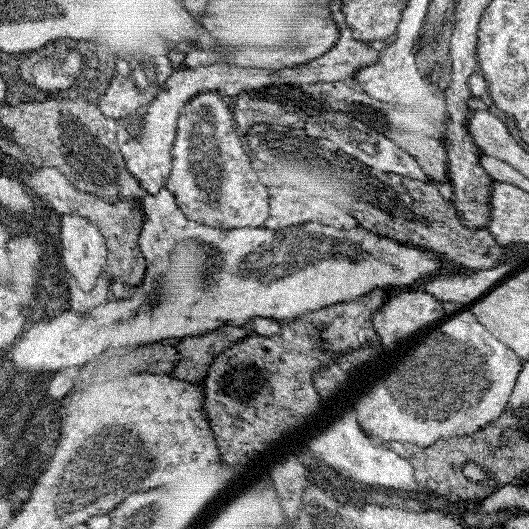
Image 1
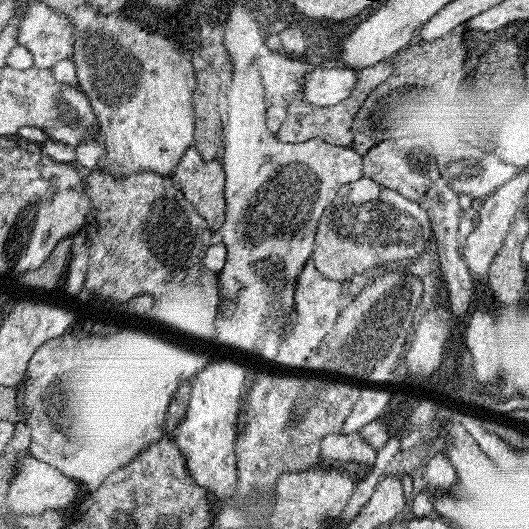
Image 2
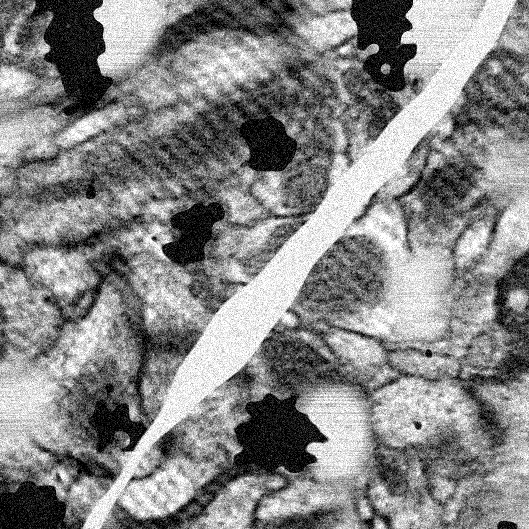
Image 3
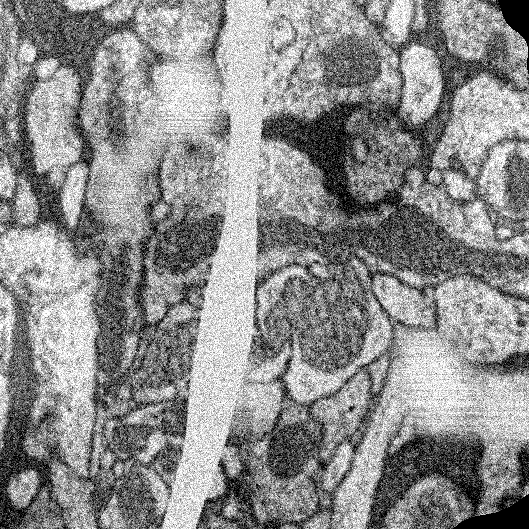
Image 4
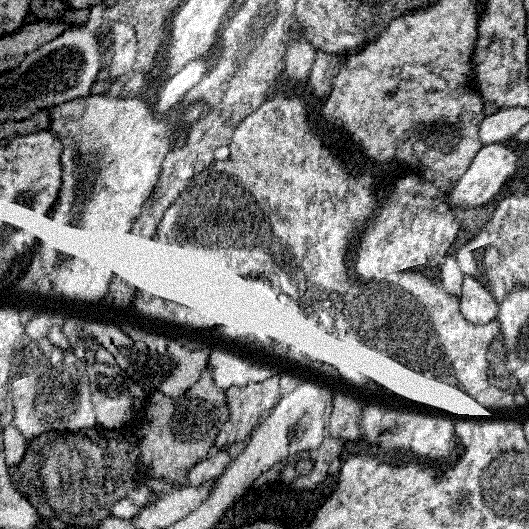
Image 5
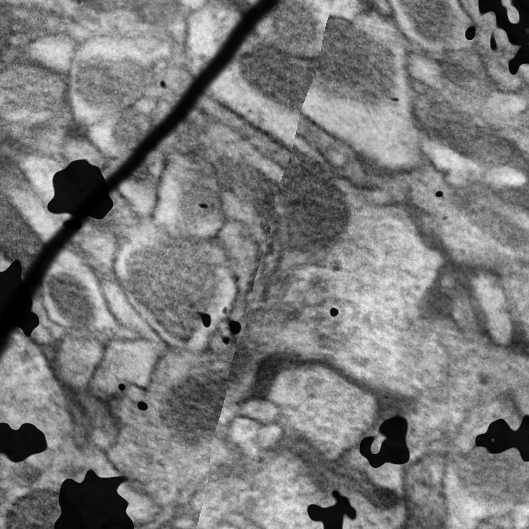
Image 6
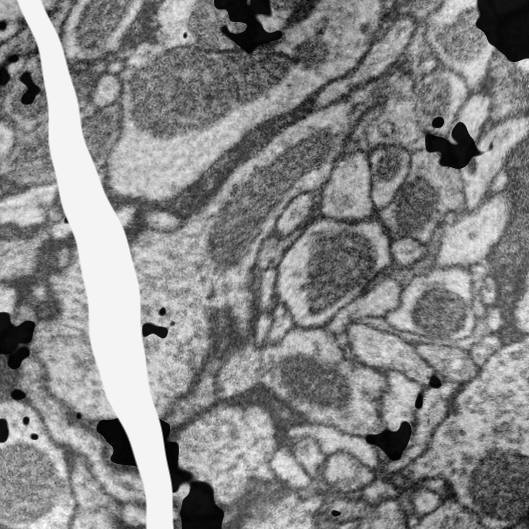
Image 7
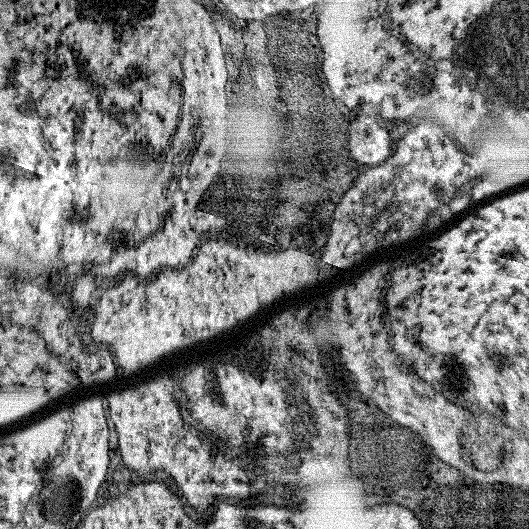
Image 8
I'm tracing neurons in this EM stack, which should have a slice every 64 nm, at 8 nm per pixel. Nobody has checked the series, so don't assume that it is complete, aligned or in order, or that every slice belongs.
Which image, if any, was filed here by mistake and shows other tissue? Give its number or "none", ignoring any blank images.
8

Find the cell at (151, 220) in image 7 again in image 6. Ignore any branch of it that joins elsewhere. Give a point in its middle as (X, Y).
(377, 197)

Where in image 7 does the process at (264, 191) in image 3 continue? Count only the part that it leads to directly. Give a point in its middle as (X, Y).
(346, 194)

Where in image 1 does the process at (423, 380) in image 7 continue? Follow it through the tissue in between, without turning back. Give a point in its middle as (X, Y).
(195, 353)

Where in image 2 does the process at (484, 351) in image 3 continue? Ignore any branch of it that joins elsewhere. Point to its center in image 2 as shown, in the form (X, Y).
(215, 54)

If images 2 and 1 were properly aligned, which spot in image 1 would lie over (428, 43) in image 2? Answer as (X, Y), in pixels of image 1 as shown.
(24, 144)

